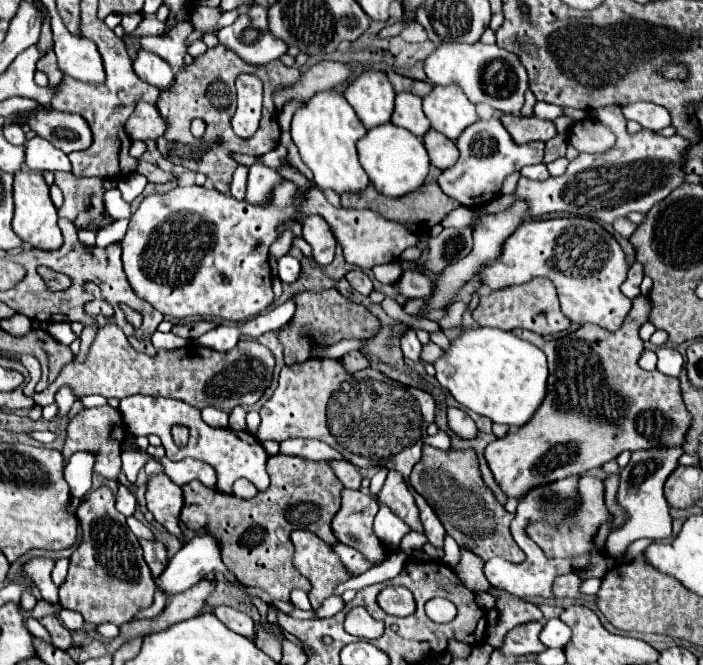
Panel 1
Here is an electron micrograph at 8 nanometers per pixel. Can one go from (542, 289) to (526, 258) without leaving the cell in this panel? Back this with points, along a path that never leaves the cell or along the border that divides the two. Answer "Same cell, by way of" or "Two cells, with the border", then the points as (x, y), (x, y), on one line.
Two cells, with the border (499, 291), (508, 287), (522, 286), (524, 283), (532, 282), (532, 279), (536, 277), (547, 277), (556, 286), (562, 313), (569, 319)

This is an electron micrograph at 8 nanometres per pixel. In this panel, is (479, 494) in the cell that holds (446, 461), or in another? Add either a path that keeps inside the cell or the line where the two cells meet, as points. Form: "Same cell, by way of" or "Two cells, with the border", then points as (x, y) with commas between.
Same cell, by way of (463, 480)

